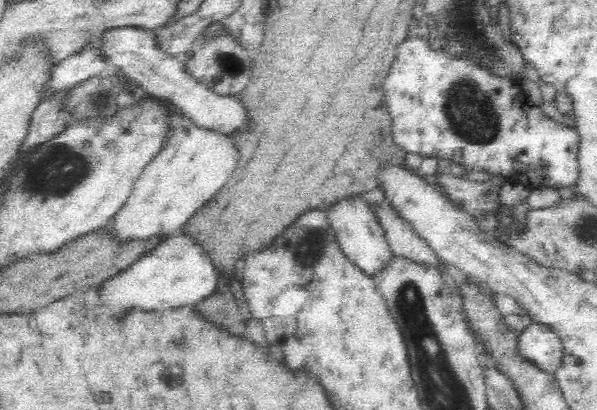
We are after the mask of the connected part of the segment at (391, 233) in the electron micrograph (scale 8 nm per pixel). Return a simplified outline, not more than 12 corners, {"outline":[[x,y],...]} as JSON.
{"outline":[[385,202],[376,207],[393,255],[439,266],[435,253]]}

